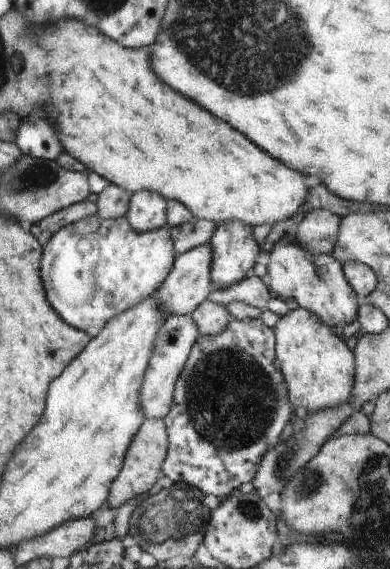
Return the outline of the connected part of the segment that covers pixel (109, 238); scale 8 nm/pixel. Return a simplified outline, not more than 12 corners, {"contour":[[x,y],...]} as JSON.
{"contour":[[98,214],[44,245],[50,300],[92,338],[156,295],[166,224]]}

